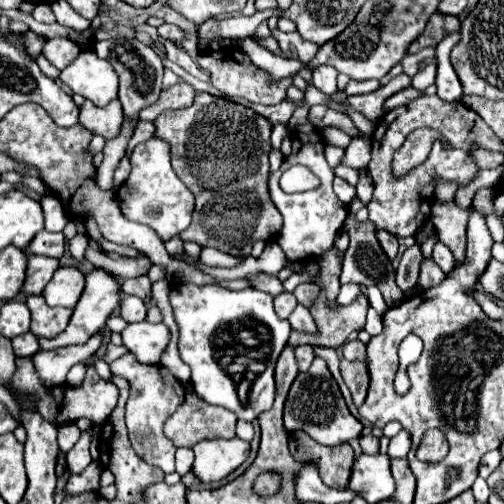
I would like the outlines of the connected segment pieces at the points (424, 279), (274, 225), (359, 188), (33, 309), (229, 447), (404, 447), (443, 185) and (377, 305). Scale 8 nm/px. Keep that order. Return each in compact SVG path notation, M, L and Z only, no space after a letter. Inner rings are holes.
M424 259L422 261L422 267L420 267L420 279L418 283L424 287L424 289L430 289L430 287L436 287L438 283L444 281L444 271L432 261L432 259Z
M196 93L194 105L178 111L164 111L156 117L156 137L170 145L172 167L184 185L196 197L194 221L186 231L180 233L182 241L194 241L200 247L212 247L236 257L248 257L256 241L274 241L276 231L282 229L282 215L268 195L270 175L270 121L252 109L216 97L210 93Z
M360 170L359 181L356 186L357 196L364 205L370 202L374 189L372 178L368 174L368 172Z
M30 295L26 303L28 303L30 313L32 313L30 331L36 337L48 337L48 339L58 337L66 329L68 321L72 317L72 309L48 307L42 295Z
M234 437L234 439L212 439L200 441L194 445L194 475L202 483L218 483L228 477L234 469L238 469L250 453L250 443Z
M402 429L398 435L394 435L390 439L390 445L388 445L388 455L394 457L394 453L408 453L410 451L410 433L406 429Z
M438 181L436 183L436 201L448 203L448 201L454 199L454 193L456 193L456 185L454 183L448 183L448 181Z
M375 286L367 287L368 302L380 315L383 315L387 311L386 305L380 290Z

